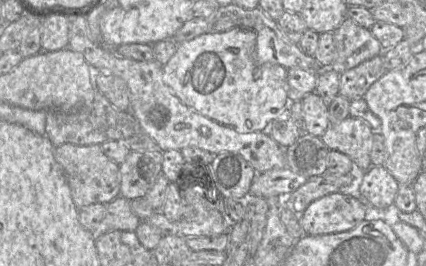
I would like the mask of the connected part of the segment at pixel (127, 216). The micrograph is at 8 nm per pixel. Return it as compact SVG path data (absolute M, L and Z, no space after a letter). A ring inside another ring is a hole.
M118 196L107 204L106 215L92 231L95 240L113 230L135 231L141 219L132 211L130 200Z

